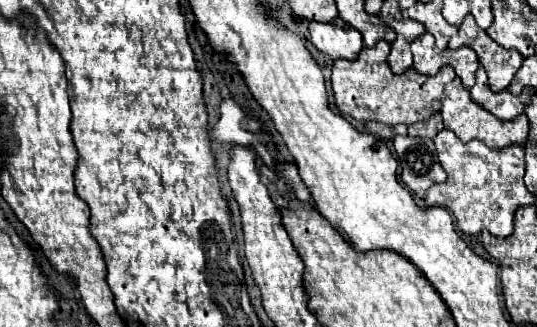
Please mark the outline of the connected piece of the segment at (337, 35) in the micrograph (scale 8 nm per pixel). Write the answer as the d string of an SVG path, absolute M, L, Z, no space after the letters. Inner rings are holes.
M339 16L331 22L309 22L309 34L313 46L319 52L331 56L333 60L353 60L363 48L361 34L353 26L343 22Z

